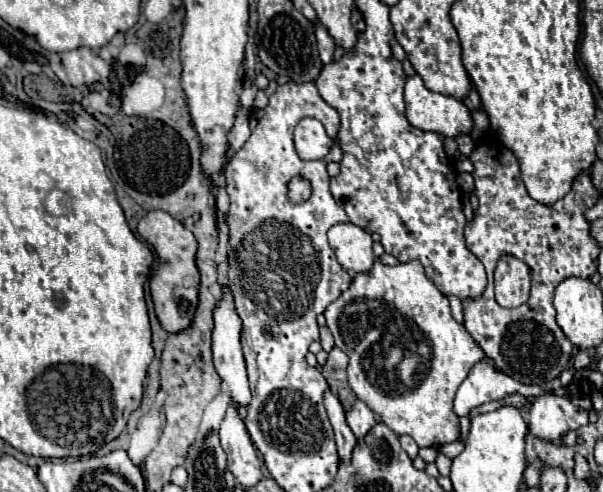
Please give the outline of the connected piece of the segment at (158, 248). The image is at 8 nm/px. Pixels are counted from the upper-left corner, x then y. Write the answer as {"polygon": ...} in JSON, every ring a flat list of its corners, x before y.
{"polygon":[[148,211,138,221,140,237,150,243,158,255,158,269,150,279,150,295,154,301,156,315,162,327,168,333,178,333,190,327,192,317,198,307,198,289,200,289,200,273,196,267,196,239,194,235,166,211]]}

